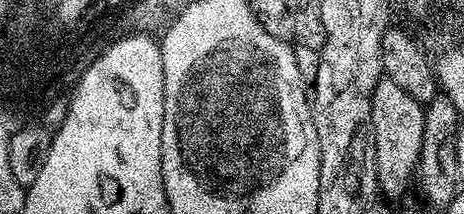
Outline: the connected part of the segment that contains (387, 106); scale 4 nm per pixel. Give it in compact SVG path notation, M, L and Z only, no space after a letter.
M387 78L378 80L371 102L373 124L373 149L377 167L377 186L380 195L401 196L414 183L417 164L421 161L423 122L425 109L422 101L411 98L407 90L395 86Z

